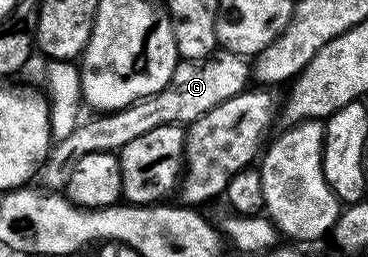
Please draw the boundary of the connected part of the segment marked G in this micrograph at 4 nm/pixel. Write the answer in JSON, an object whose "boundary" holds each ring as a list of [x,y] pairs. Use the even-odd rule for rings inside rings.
{"boundary":[[[218,50],[202,60],[181,60],[175,74],[171,74],[171,82],[163,86],[153,96],[137,100],[125,108],[115,112],[94,115],[94,120],[82,119],[77,128],[67,138],[54,143],[39,171],[40,187],[50,192],[60,193],[75,170],[75,162],[83,158],[83,154],[96,152],[117,152],[127,142],[139,138],[139,134],[147,134],[147,130],[155,130],[155,126],[179,124],[188,126],[196,122],[201,115],[214,110],[221,102],[235,98],[246,91],[251,84],[251,64],[246,57]]]}

